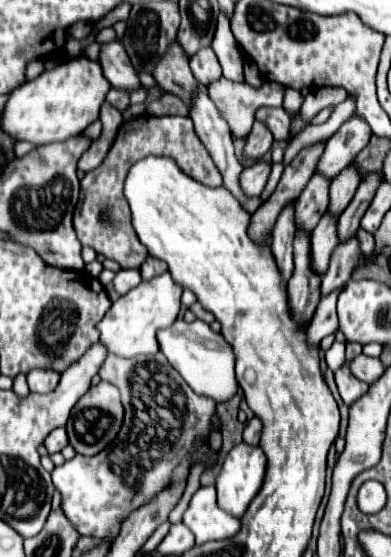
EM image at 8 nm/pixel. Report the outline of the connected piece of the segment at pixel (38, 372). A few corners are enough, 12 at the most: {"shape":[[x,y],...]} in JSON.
{"shape":[[33,369],[27,383],[33,393],[51,393],[59,373]]}

